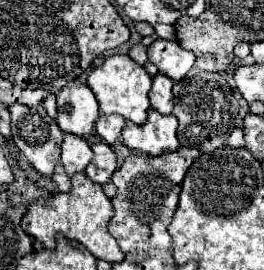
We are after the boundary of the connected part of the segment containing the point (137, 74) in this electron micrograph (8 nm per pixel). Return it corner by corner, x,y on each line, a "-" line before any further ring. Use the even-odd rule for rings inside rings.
126,54
110,56
102,64
94,66
88,74
88,86
96,94
102,114
120,114
126,120
132,120
136,124
146,122
148,108
150,108
148,92
152,86
152,78
144,70
144,66
136,64
130,56
126,56

